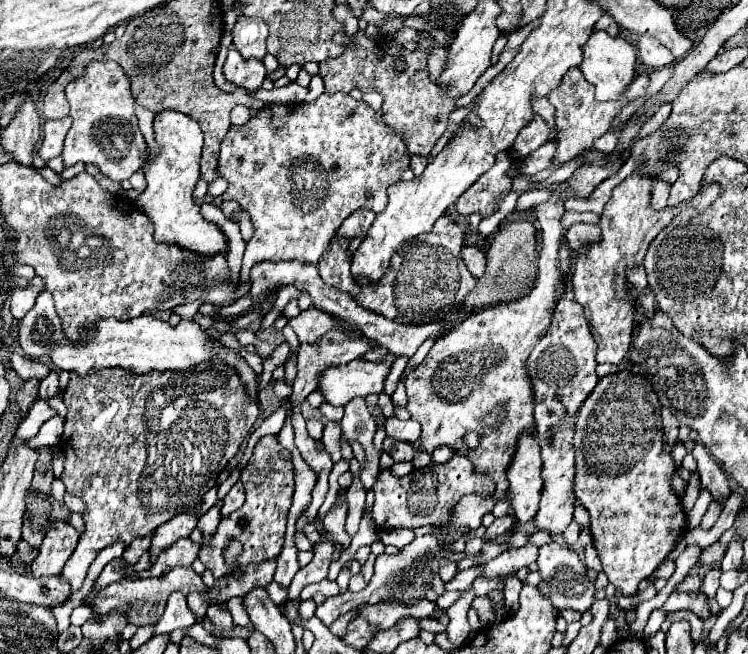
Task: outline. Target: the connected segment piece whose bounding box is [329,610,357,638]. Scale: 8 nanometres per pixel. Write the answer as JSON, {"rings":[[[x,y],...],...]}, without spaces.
{"rings":[[[351,610],[349,613],[342,615],[337,620],[335,620],[329,627],[330,631],[337,637],[342,637],[347,631],[347,625],[351,619],[357,617],[356,613]]]}

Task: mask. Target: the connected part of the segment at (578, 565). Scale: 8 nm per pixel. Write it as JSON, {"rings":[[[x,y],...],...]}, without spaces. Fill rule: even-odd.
{"rings":[[[557,541],[539,547],[539,573],[543,577],[543,581],[539,583],[539,591],[543,591],[551,603],[555,603],[555,611],[563,611],[563,609],[575,609],[575,611],[587,611],[591,609],[591,603],[595,601],[595,587],[589,583],[587,579],[587,567],[579,561],[577,553],[573,555],[573,551],[567,545],[561,545]],[[573,559],[575,559],[575,571],[569,571],[573,567]]]}

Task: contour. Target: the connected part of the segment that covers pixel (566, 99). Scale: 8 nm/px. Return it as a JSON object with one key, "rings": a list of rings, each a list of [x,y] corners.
{"rings":[[[575,67],[569,69],[563,75],[563,81],[551,91],[551,95],[547,95],[547,99],[551,101],[551,105],[555,107],[555,129],[557,129],[557,153],[555,153],[555,163],[567,163],[573,157],[577,157],[581,151],[591,149],[593,143],[611,127],[613,119],[621,113],[621,109],[629,103],[635,101],[637,97],[643,97],[649,85],[649,73],[639,73],[635,75],[635,79],[627,85],[625,93],[621,99],[617,101],[597,101],[593,95],[593,87],[591,83],[587,83],[587,79],[583,79],[583,73]]]}

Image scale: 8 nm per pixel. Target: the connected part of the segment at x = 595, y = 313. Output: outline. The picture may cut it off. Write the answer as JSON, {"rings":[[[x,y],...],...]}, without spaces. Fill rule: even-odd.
{"rings":[[[633,173],[613,189],[609,203],[603,207],[603,213],[599,217],[601,241],[587,243],[587,247],[583,247],[583,251],[579,253],[573,265],[571,283],[573,283],[575,301],[583,305],[585,319],[601,337],[595,339],[597,363],[615,363],[615,365],[621,363],[631,345],[635,309],[625,287],[627,281],[625,267],[633,263],[643,263],[647,245],[655,239],[655,235],[663,227],[667,227],[681,213],[682,209],[692,207],[697,211],[703,211],[719,197],[721,191],[719,183],[709,183],[703,185],[695,197],[678,206],[668,206],[667,209],[657,211],[651,207],[651,189],[655,179],[657,177],[647,173]]]}

